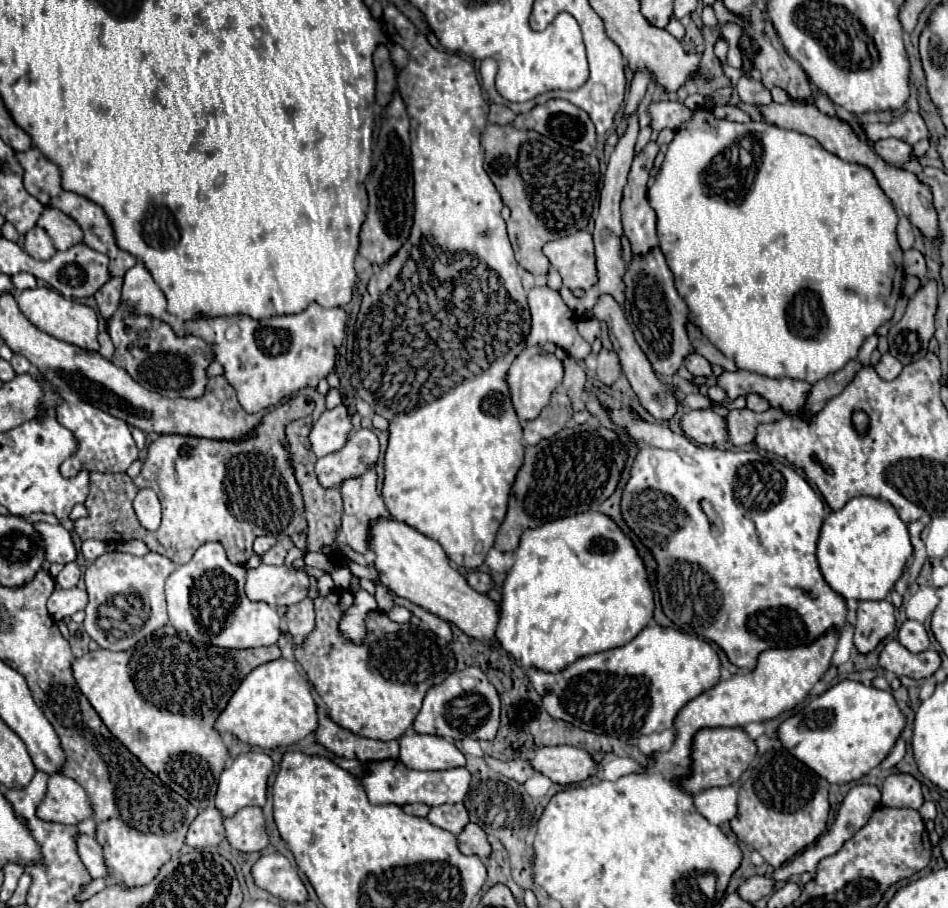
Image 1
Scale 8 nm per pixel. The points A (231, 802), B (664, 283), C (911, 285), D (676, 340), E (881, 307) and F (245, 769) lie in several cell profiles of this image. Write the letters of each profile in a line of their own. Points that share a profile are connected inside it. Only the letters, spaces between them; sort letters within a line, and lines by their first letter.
A F
B D
C
E

